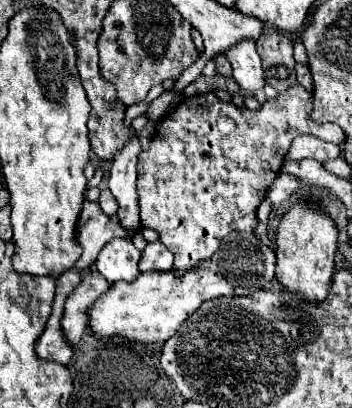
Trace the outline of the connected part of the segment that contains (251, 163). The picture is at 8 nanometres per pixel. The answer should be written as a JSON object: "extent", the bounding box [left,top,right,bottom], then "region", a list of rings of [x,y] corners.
{"extent":[138,84,314,276],"region":[[[294,84],[286,92],[280,92],[276,100],[266,100],[257,111],[224,104],[214,92],[206,92],[184,98],[174,112],[164,116],[166,120],[156,126],[150,146],[138,158],[138,198],[142,226],[156,230],[160,242],[174,254],[172,270],[176,276],[184,276],[196,262],[210,258],[230,232],[254,234],[258,224],[256,210],[276,180],[288,146],[296,136],[314,134],[310,114],[312,94]]]}

